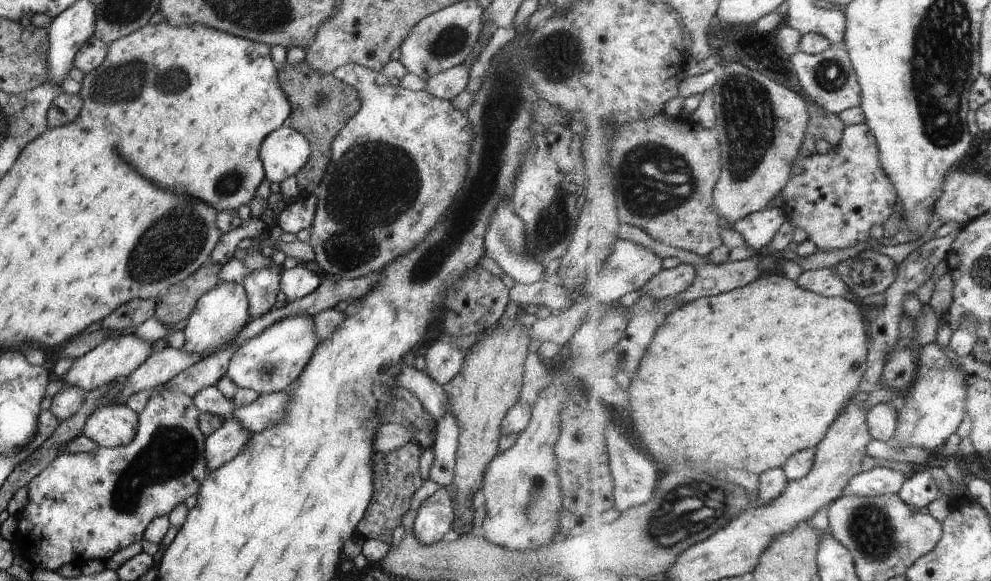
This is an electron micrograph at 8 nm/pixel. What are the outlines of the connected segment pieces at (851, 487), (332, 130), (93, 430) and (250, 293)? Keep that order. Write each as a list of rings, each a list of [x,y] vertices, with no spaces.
[[[876,467],[855,476],[848,484],[845,494],[860,497],[898,495],[905,482],[907,476],[901,471]]]
[[[305,59],[292,65],[285,62],[277,67],[277,76],[281,90],[291,105],[287,124],[300,132],[309,143],[308,159],[294,174],[299,194],[297,197],[304,196],[311,194],[319,184],[331,156],[332,140],[357,112],[360,99],[355,87],[335,79],[331,73],[323,75],[319,71],[312,71]]]
[[[106,404],[91,411],[85,419],[81,434],[97,443],[99,447],[120,447],[133,440],[138,414],[125,404]]]
[[[281,267],[261,268],[248,272],[243,280],[243,288],[248,298],[248,313],[251,319],[259,318],[275,304],[275,296],[280,289]]]

